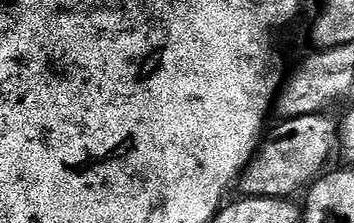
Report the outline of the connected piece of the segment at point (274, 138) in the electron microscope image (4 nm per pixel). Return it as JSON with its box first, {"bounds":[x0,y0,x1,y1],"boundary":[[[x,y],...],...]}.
{"bounds":[239,112,338,199],"boundary":[[[327,112],[315,113],[281,120],[281,125],[273,124],[270,132],[261,140],[256,156],[241,173],[239,192],[246,197],[292,199],[299,189],[307,190],[329,168],[328,160],[332,152],[335,154],[338,149],[338,121],[328,116]]]}

